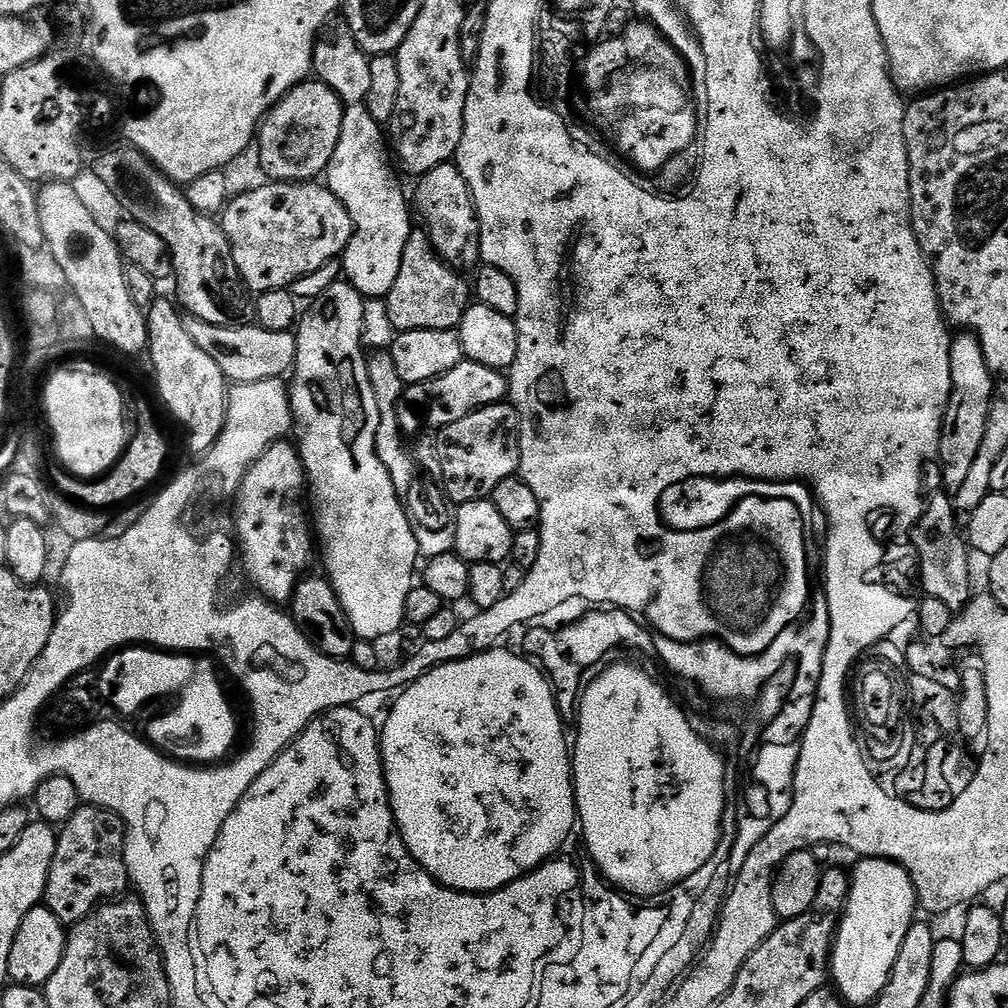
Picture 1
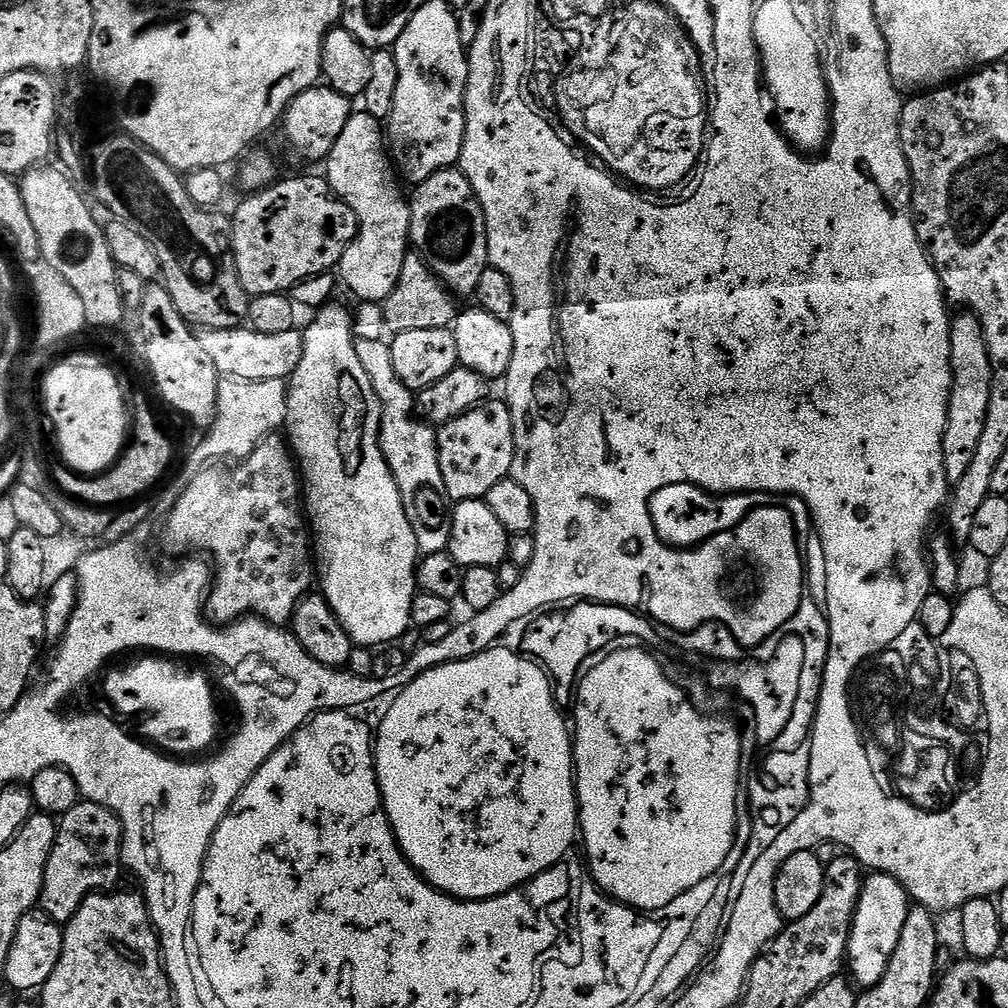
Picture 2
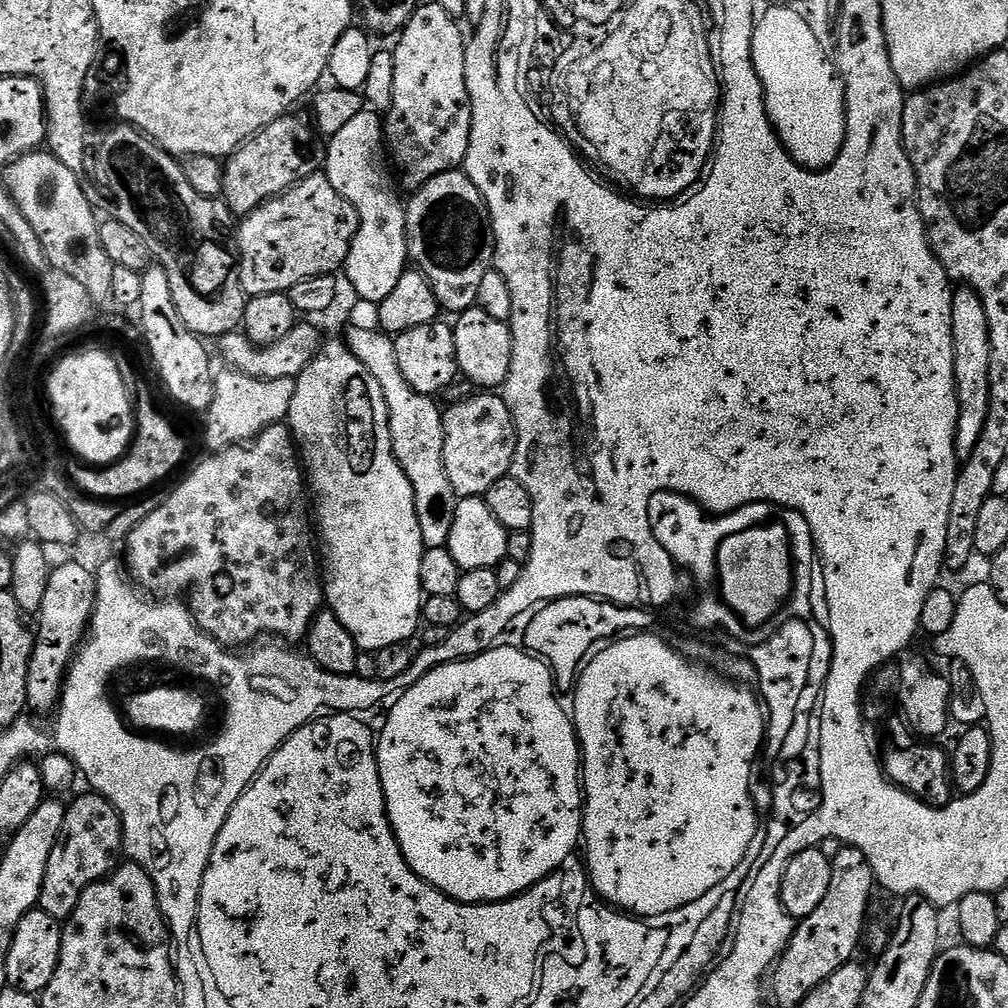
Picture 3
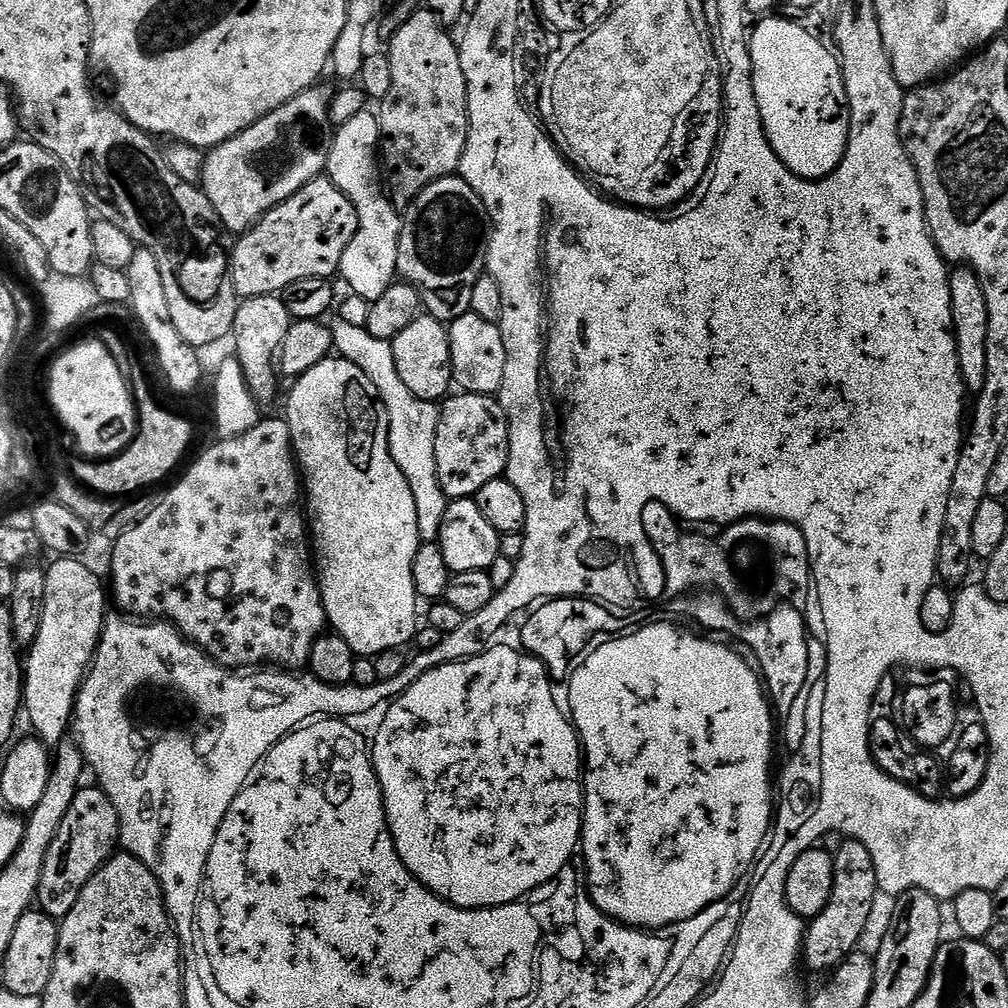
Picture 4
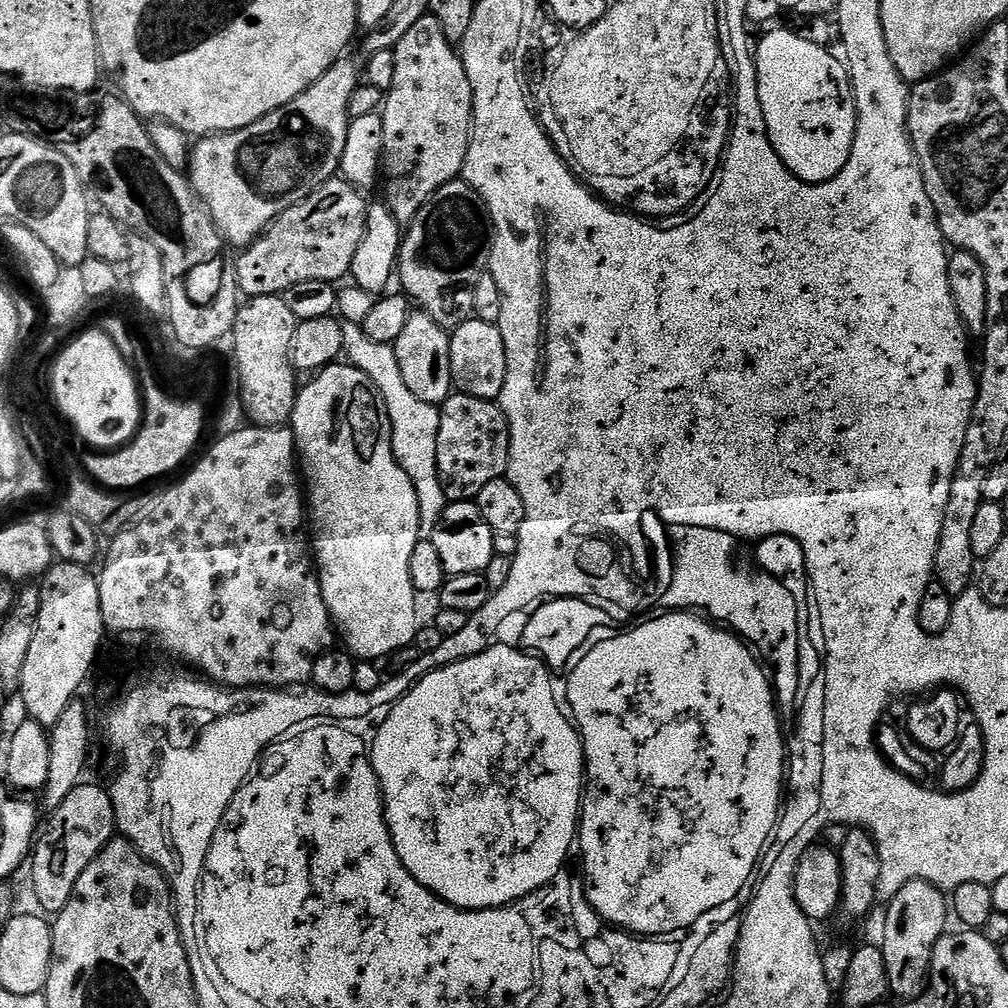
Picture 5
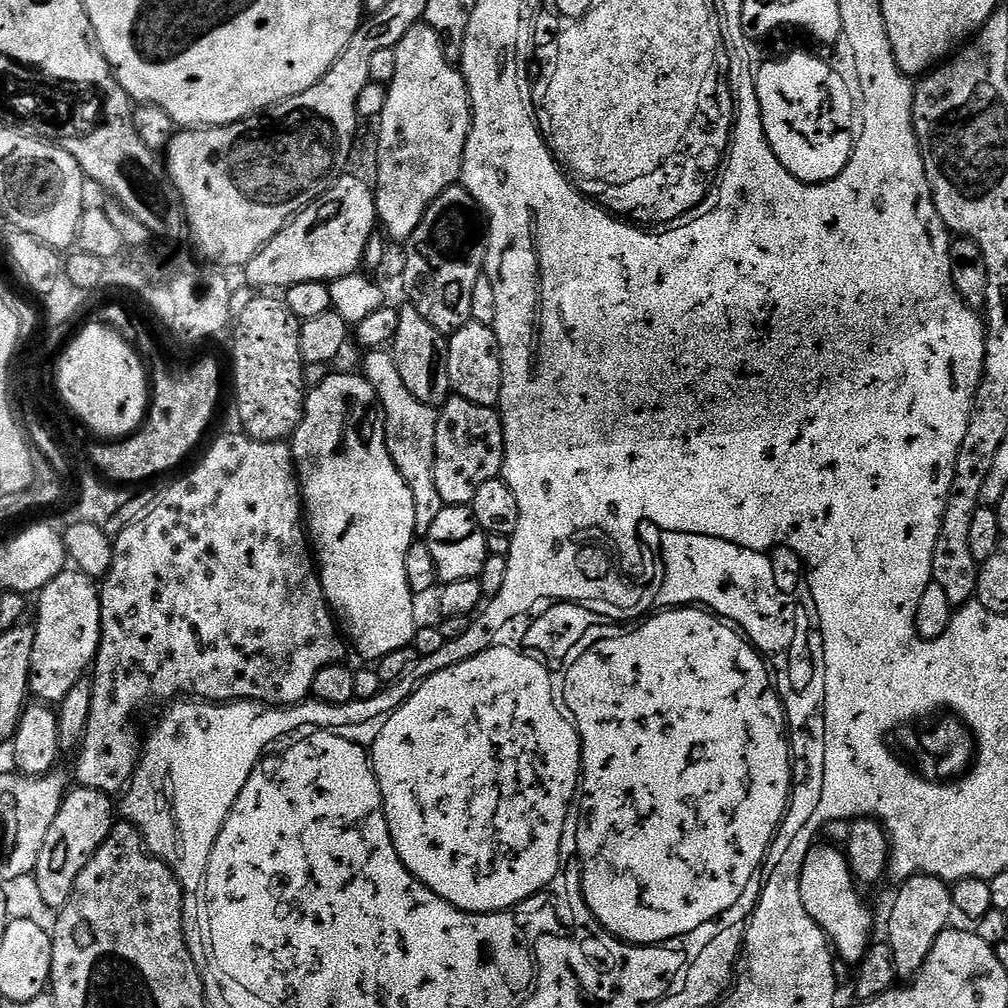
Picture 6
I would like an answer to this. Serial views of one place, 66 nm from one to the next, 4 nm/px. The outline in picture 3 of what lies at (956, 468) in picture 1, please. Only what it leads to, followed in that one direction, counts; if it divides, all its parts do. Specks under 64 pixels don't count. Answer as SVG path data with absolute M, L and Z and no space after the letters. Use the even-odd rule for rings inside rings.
M967 286L957 287L953 291L950 318L958 398L956 458L963 462L970 458L974 446L978 446L978 438L982 438L982 426L986 426L986 414L990 410L990 322L986 322L986 306L982 306L982 298Z

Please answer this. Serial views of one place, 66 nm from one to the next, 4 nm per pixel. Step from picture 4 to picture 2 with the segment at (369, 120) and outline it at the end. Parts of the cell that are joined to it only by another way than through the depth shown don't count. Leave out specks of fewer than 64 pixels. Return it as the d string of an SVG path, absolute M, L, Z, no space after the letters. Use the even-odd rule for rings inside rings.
M353 111L346 130L338 134L338 142L334 142L334 150L330 150L326 167L328 185L348 203L358 225L356 239L338 265L339 279L343 287L345 284L357 296L357 301L383 302L394 290L402 274L402 262L410 255L412 210L409 197L400 189L401 181L390 159L381 121L375 120L369 112Z

